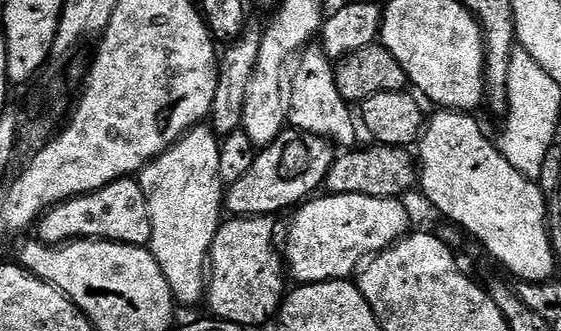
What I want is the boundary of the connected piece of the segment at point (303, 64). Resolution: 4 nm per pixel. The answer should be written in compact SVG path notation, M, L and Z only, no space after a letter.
M305 48L298 59L298 64L292 74L290 125L293 130L312 133L316 137L326 137L336 147L352 147L357 144L358 121L354 116L353 106L342 99L336 82L333 58L329 57L323 48Z

